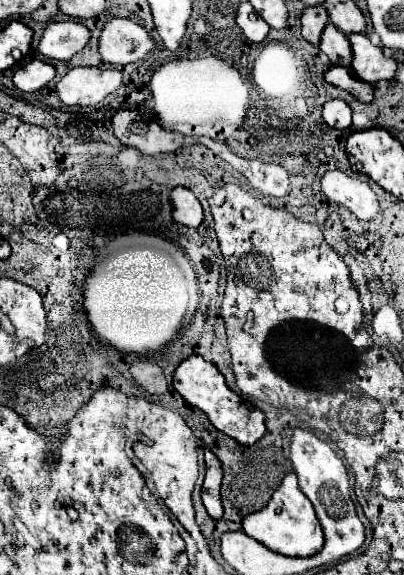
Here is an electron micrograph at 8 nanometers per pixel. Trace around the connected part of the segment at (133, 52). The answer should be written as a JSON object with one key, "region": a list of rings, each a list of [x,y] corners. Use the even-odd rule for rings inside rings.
{"region":[[[113,17],[103,23],[99,37],[99,55],[105,63],[135,63],[151,49],[155,49],[155,41],[141,25],[133,23],[131,19]]]}

